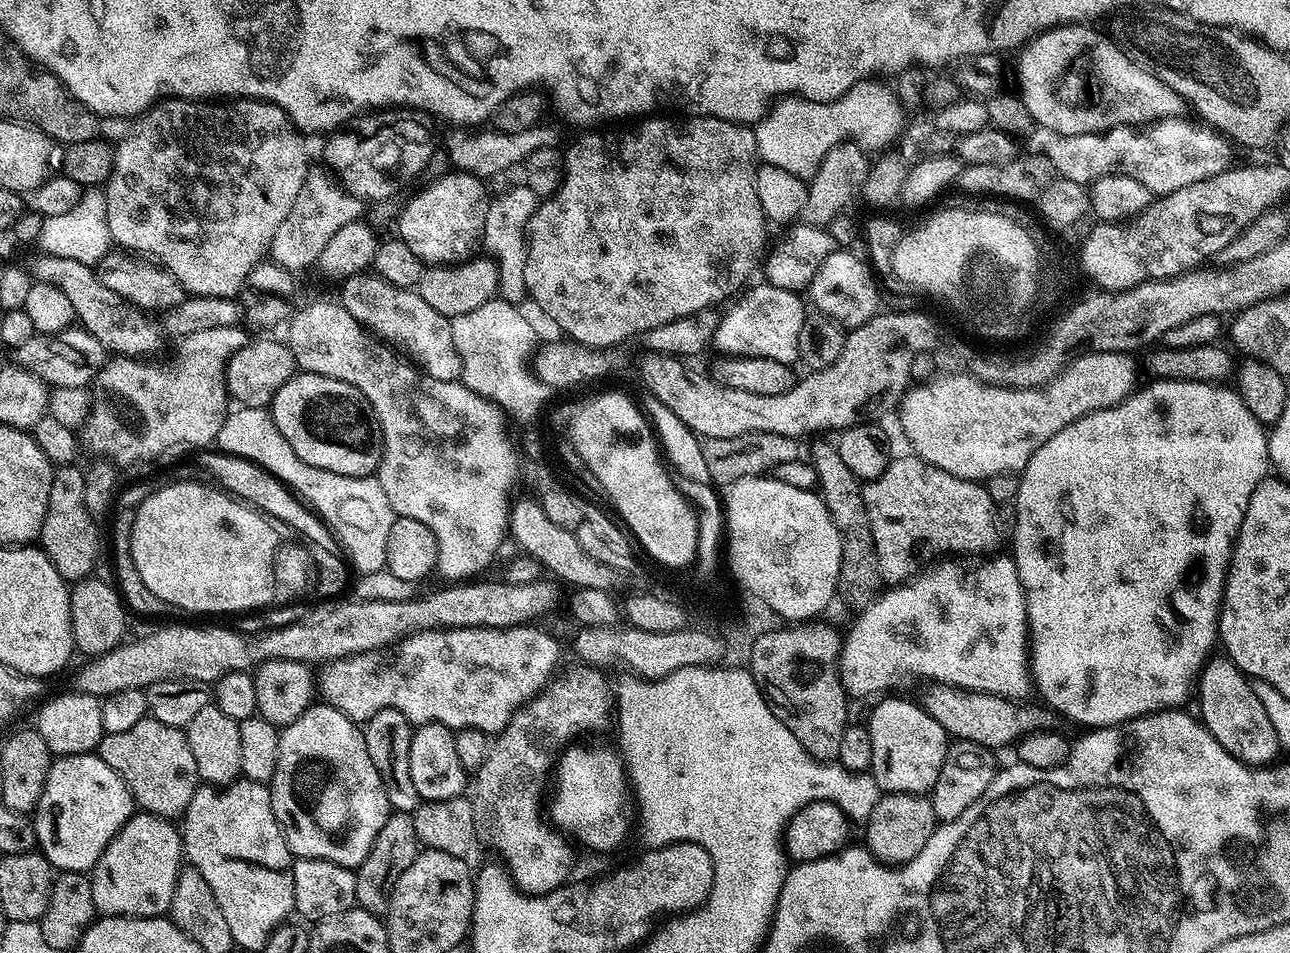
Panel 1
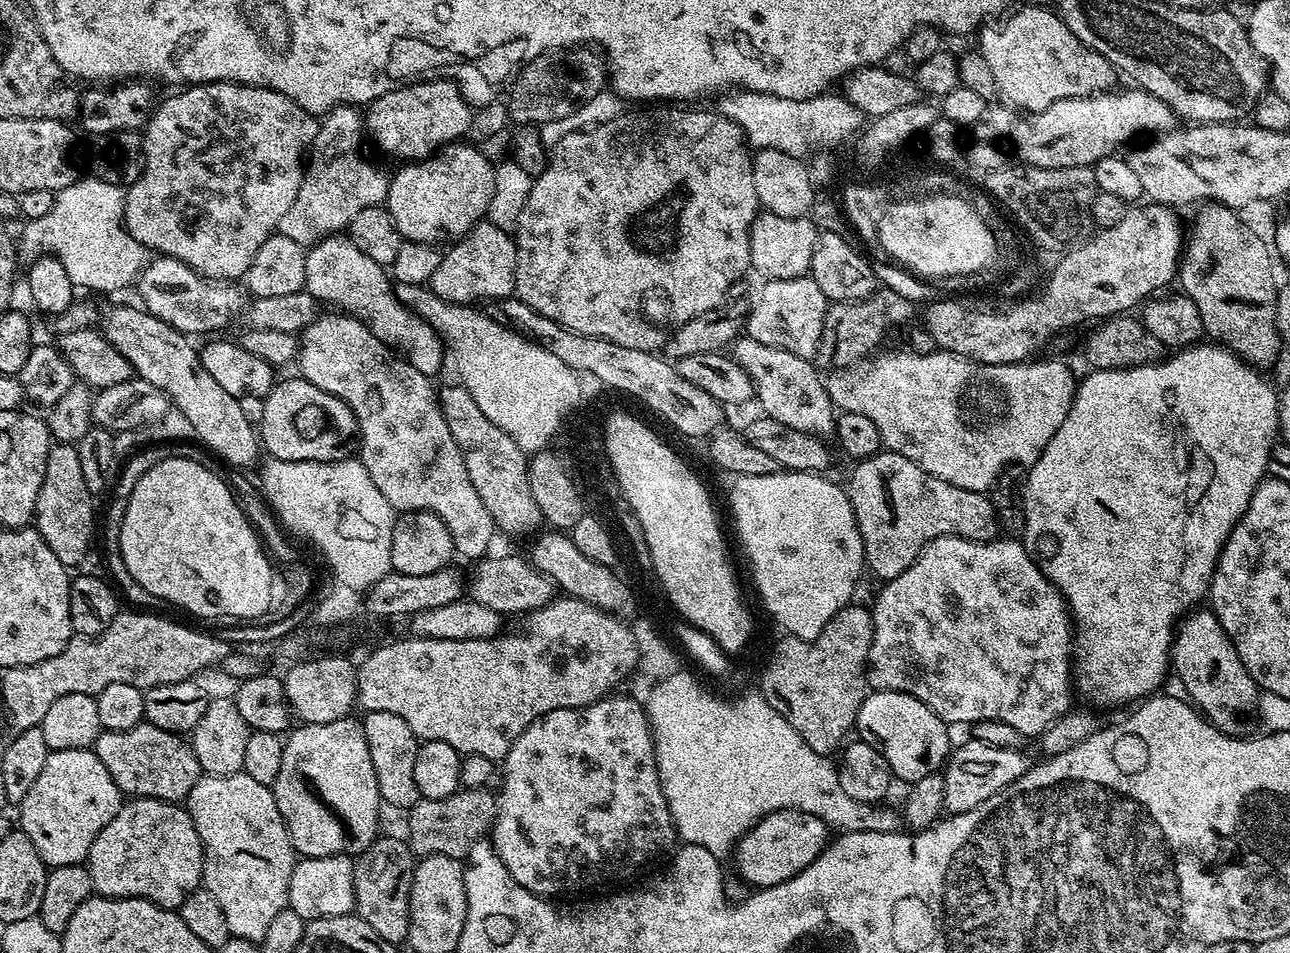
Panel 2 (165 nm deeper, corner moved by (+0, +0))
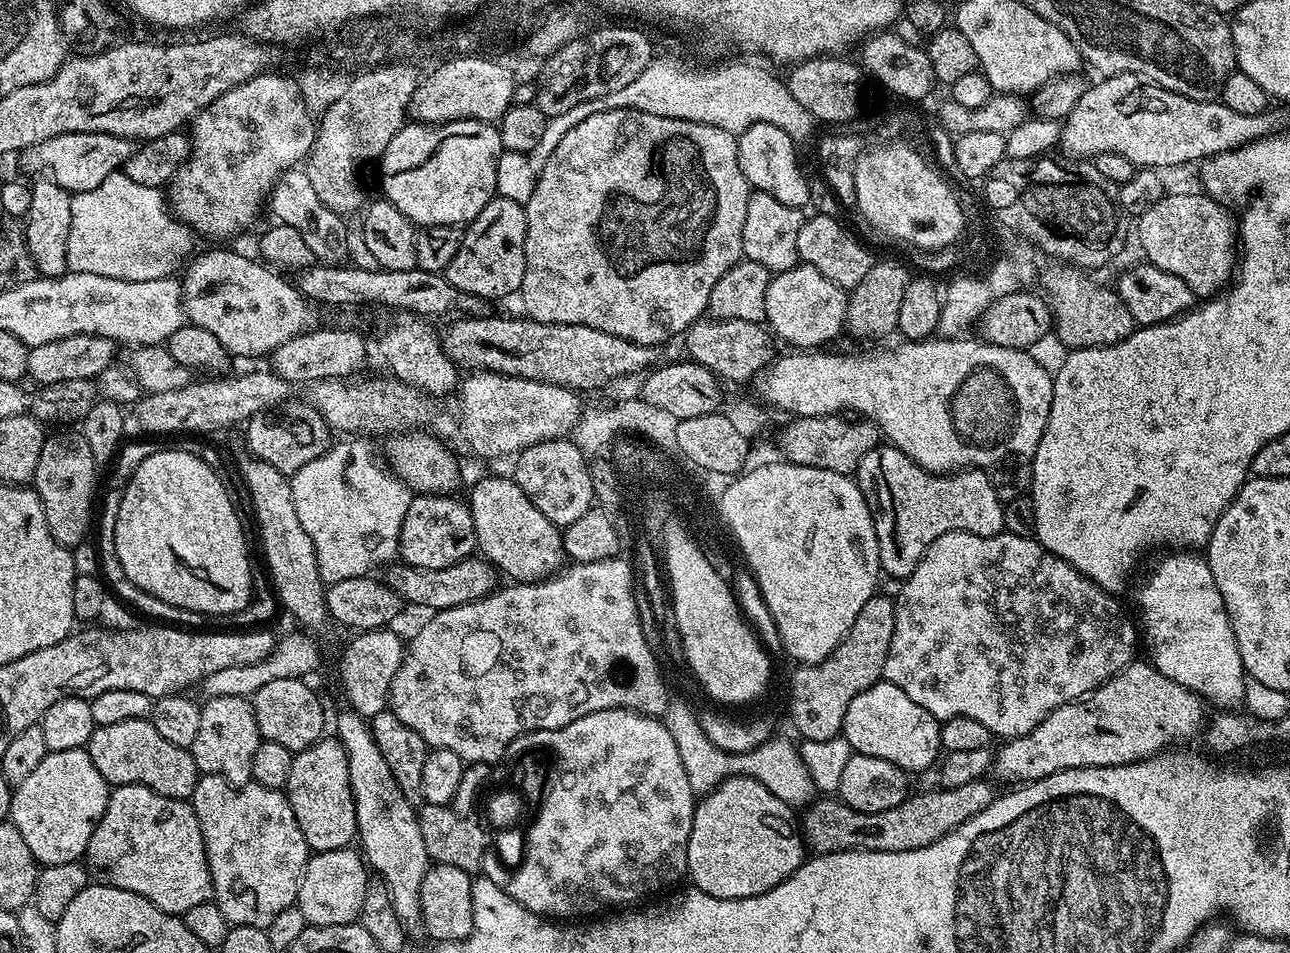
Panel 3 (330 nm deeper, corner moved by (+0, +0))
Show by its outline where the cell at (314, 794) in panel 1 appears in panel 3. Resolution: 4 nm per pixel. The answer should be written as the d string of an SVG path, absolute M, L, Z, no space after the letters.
M322 738L311 748L293 755L286 789L294 818L298 818L298 826L313 853L347 848L358 836L348 751L340 745L339 739L328 739Z

